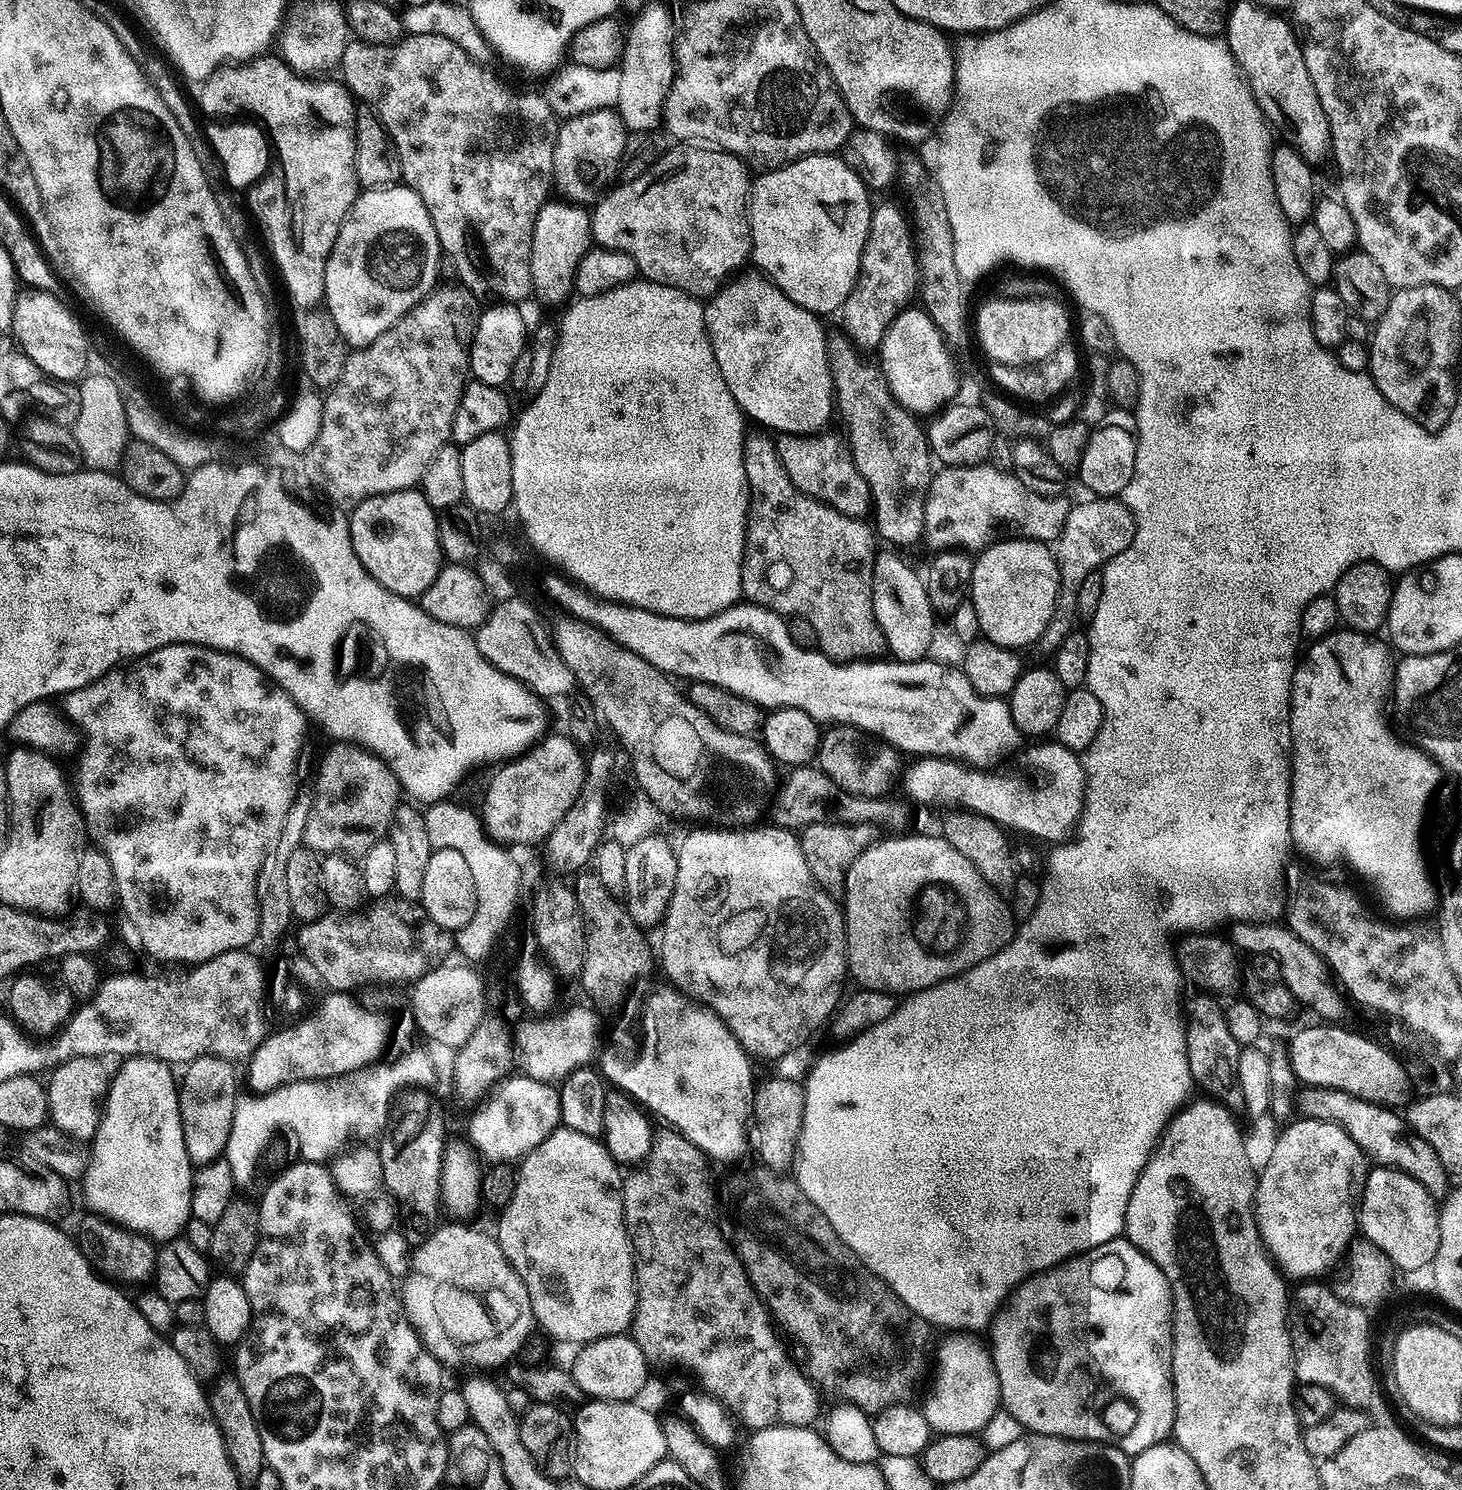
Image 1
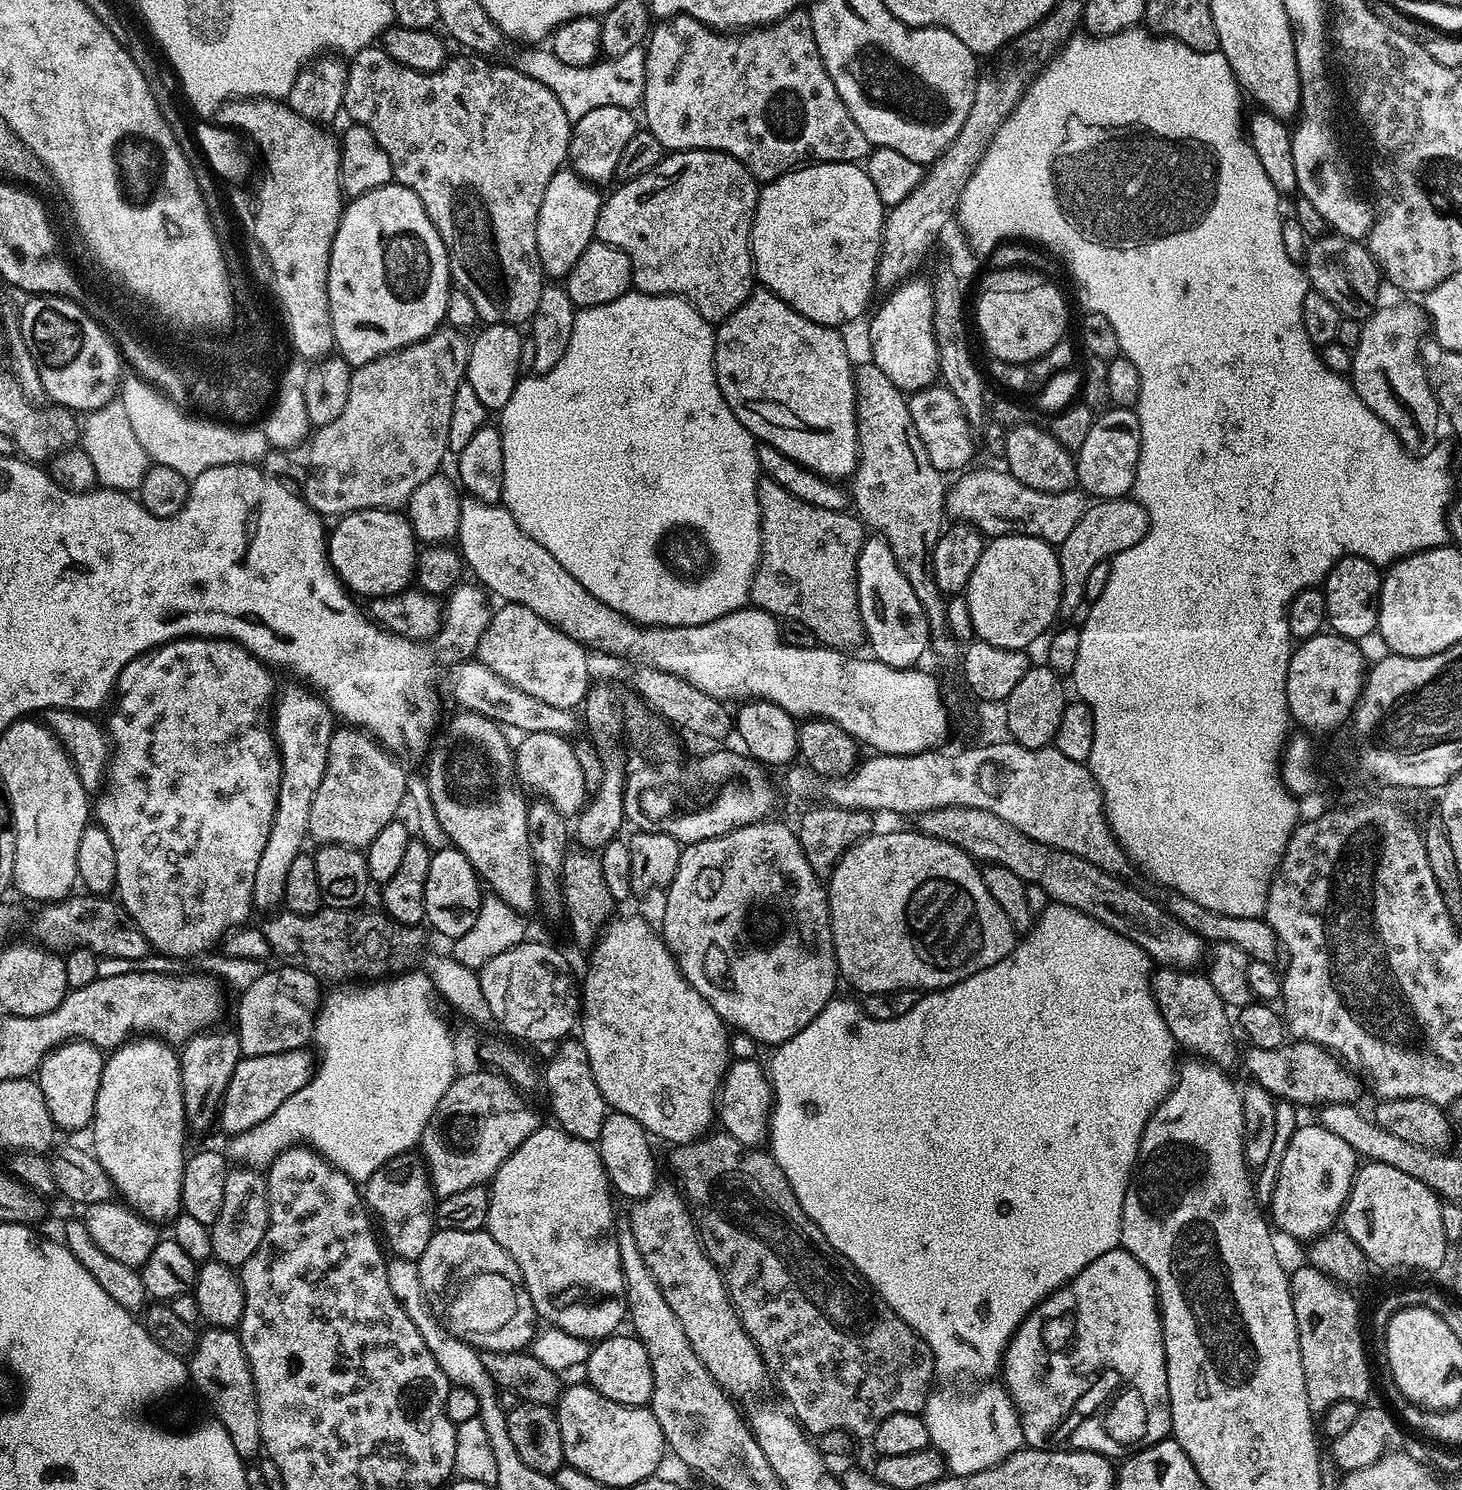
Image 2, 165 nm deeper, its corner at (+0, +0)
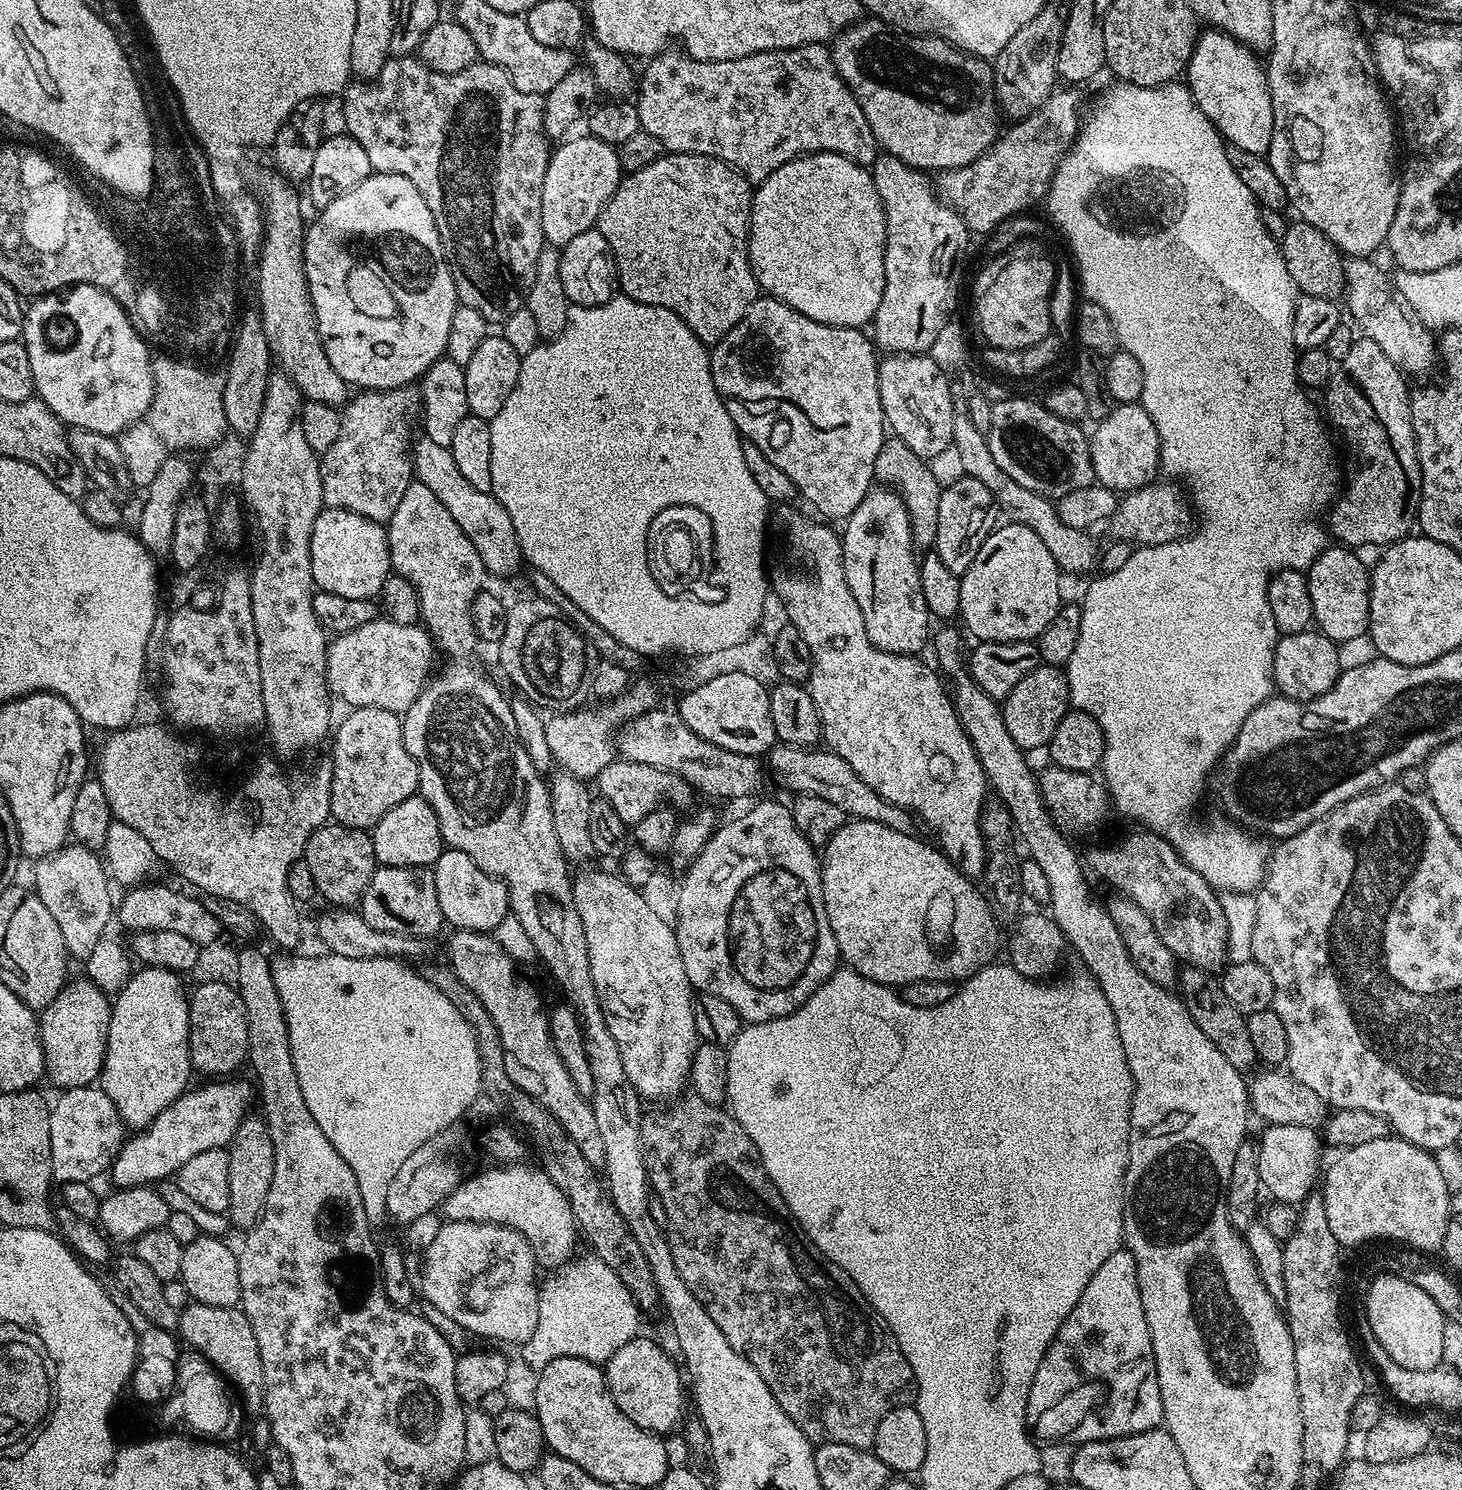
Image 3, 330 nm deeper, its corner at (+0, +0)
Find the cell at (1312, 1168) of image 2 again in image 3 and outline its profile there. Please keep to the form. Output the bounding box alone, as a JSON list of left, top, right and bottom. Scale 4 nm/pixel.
[1258,1124,1322,1205]

